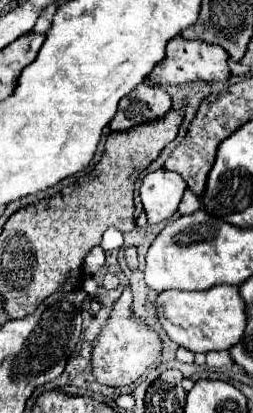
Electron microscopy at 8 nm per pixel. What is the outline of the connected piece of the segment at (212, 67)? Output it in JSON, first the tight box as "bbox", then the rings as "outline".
{"bbox":[147,38,229,86],"outline":[[[173,38],[167,44],[167,54],[163,62],[155,66],[155,70],[147,76],[147,80],[155,86],[165,86],[165,84],[183,84],[183,82],[219,82],[229,78],[229,66],[227,66],[227,52],[221,46],[211,46],[207,42],[191,42],[185,38]]]}

